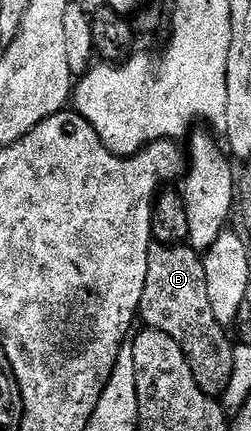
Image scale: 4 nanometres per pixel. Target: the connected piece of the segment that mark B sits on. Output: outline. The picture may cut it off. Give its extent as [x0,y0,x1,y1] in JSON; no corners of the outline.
[139,243,235,397]

